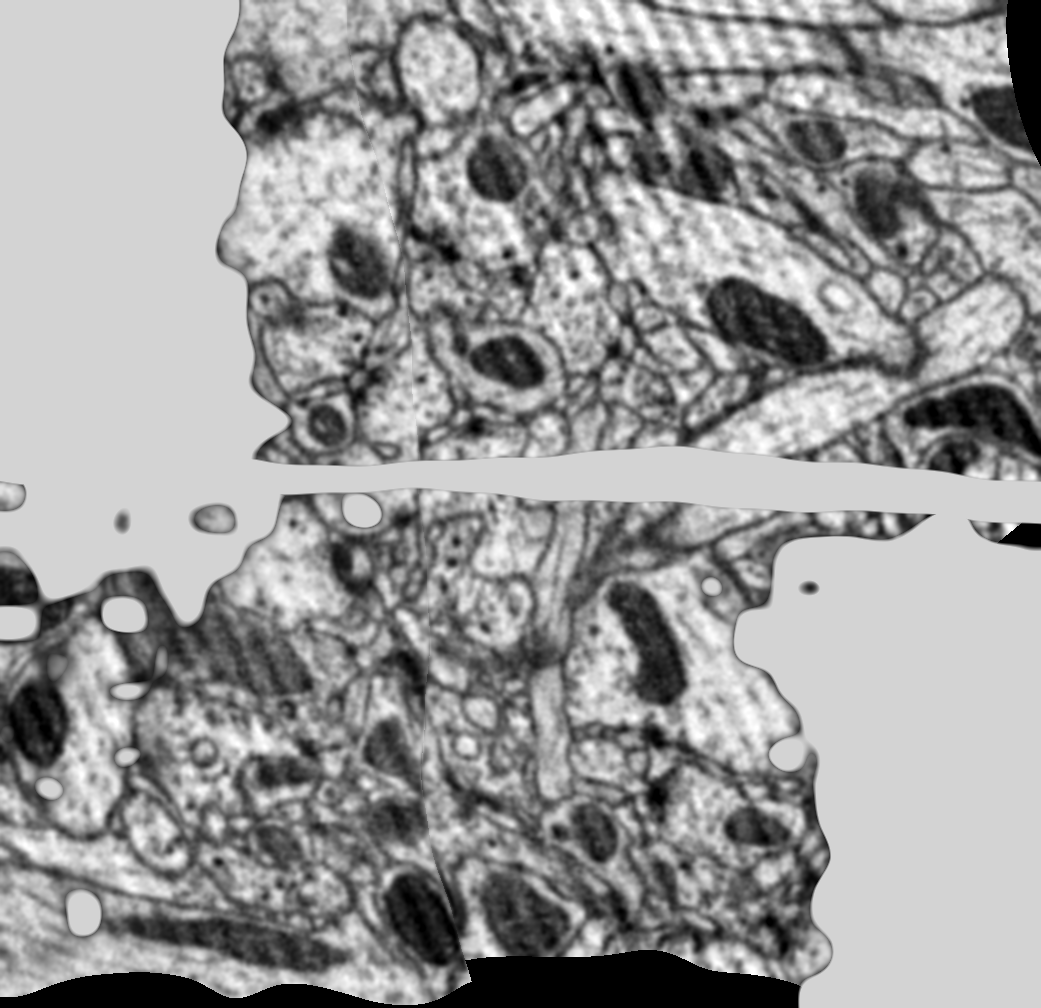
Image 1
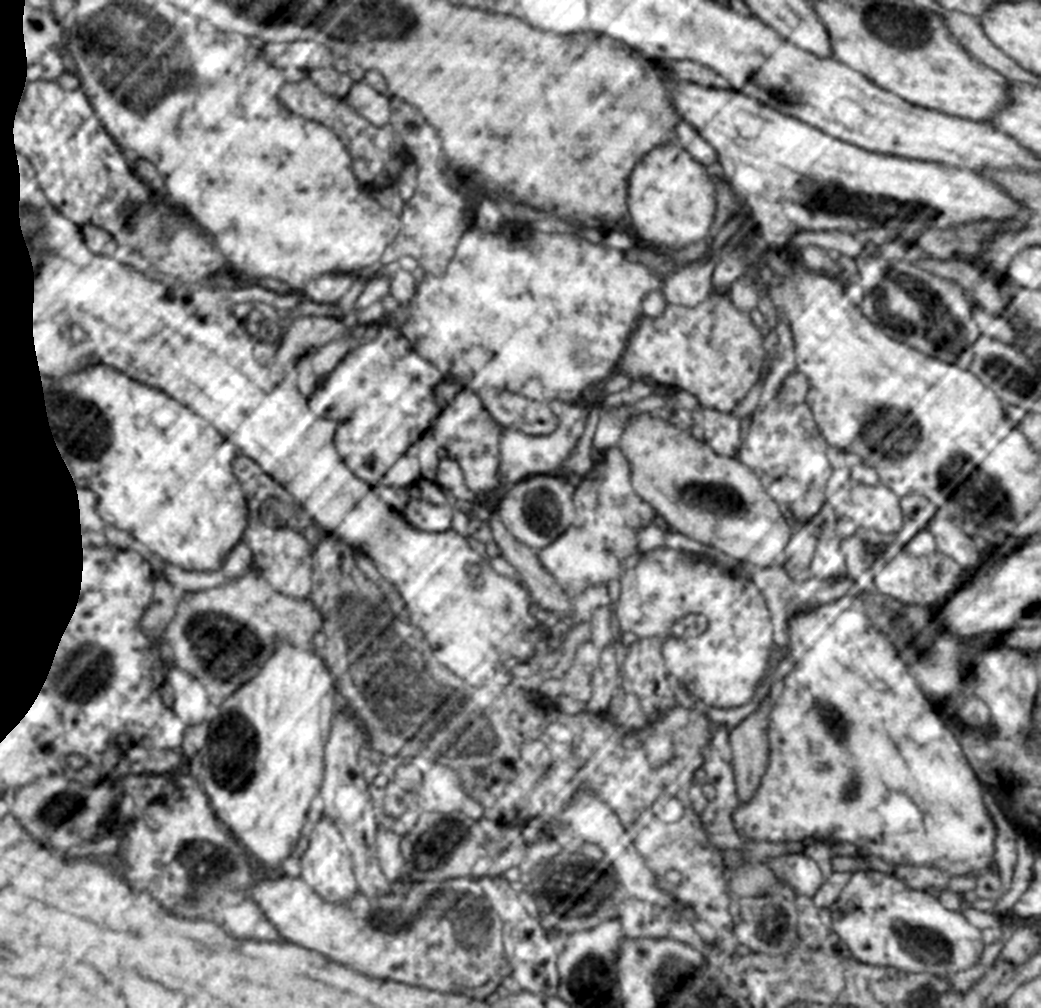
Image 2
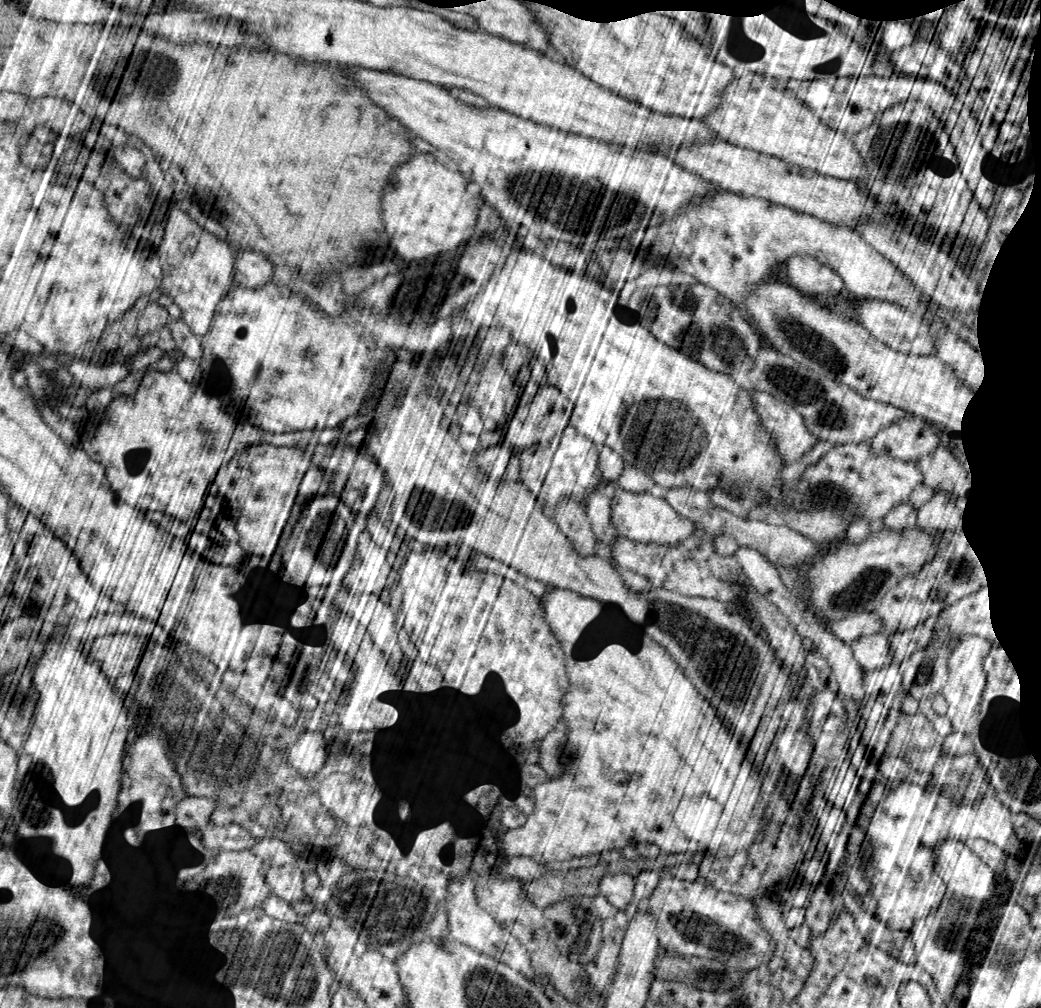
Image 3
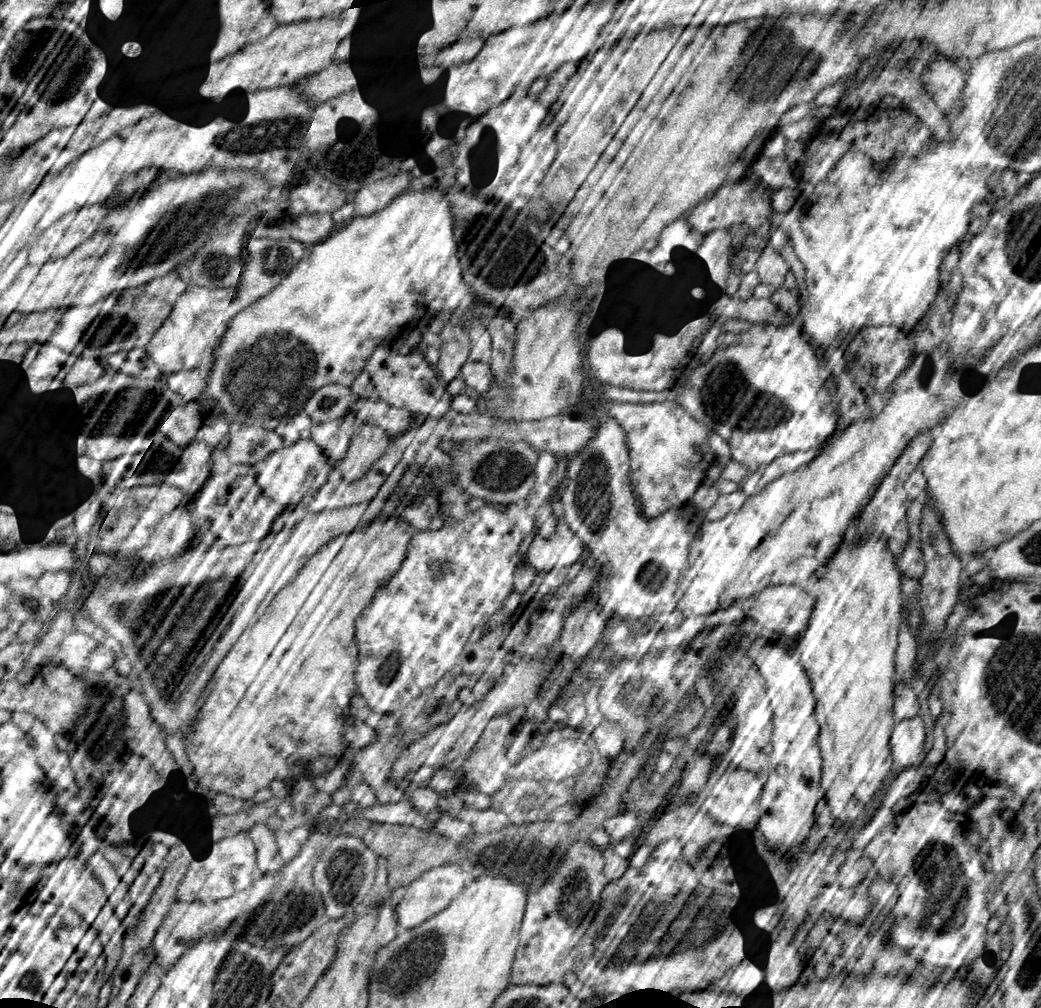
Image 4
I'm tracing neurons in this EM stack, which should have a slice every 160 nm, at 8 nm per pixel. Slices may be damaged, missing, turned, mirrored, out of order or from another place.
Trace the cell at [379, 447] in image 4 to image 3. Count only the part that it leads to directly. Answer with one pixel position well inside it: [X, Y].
[570, 515]

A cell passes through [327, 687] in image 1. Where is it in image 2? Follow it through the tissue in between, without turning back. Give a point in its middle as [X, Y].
[412, 707]

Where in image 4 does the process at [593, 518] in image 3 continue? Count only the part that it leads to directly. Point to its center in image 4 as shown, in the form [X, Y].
[333, 437]

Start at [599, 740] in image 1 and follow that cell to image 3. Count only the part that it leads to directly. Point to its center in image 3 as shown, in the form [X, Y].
[620, 889]

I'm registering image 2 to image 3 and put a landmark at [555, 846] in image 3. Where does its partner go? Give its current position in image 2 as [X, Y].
[748, 829]

